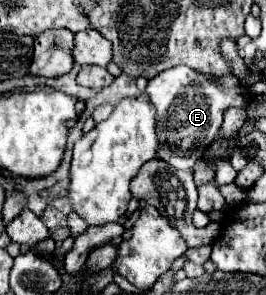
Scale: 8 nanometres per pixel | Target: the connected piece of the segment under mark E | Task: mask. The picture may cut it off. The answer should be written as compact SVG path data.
M174 66L172 70L164 70L148 82L146 88L150 102L156 106L156 132L160 140L158 156L174 168L190 170L194 162L202 158L206 146L218 136L222 126L222 116L230 106L246 108L248 96L246 92L228 90L224 84L214 80L208 74L198 74L198 70L190 70L188 66Z

